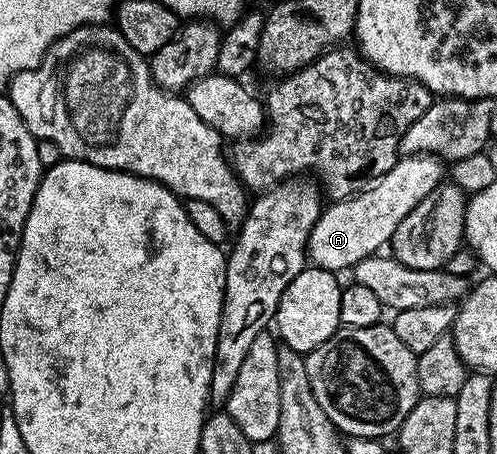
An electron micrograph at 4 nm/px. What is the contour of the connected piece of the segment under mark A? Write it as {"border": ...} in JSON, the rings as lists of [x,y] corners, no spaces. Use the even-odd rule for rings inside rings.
{"border":[[[412,153],[400,158],[392,169],[384,168],[364,193],[344,196],[324,208],[307,240],[307,256],[312,266],[332,271],[354,270],[361,259],[376,256],[382,250],[379,248],[390,242],[397,227],[401,227],[401,219],[438,185],[444,184],[444,162],[432,153]]]}

